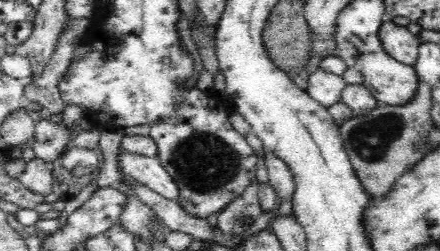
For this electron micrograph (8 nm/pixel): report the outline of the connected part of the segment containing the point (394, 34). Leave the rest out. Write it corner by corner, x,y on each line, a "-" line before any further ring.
386,18
381,25
379,38
383,49
394,57
395,61
405,65
415,65
418,58
419,33
421,27
410,23
407,27
401,27

